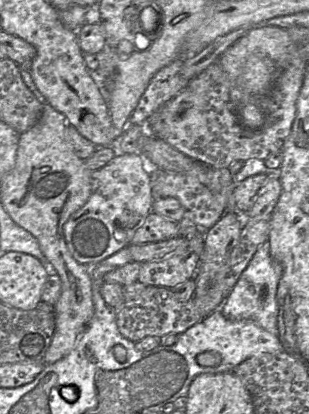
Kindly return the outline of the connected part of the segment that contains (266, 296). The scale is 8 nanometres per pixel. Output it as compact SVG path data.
M264 242L259 246L222 304L221 312L229 320L252 320L268 332L278 335L276 296L283 270L282 266L272 258L269 247L269 242Z

